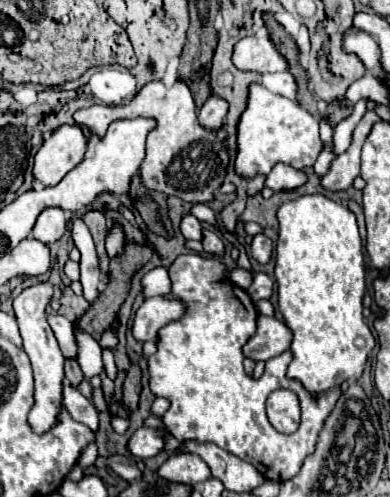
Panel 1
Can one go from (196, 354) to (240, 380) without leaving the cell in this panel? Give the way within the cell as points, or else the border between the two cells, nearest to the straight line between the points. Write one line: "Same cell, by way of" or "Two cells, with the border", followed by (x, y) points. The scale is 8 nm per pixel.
Same cell, by way of (237, 372)

